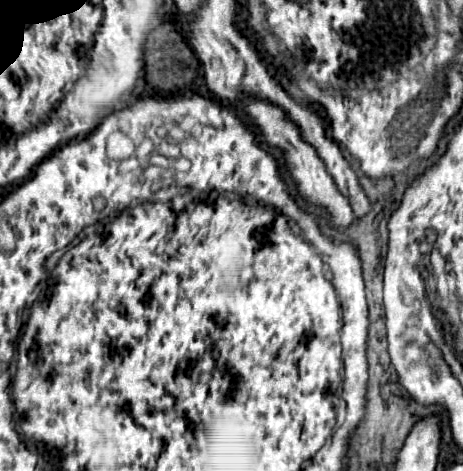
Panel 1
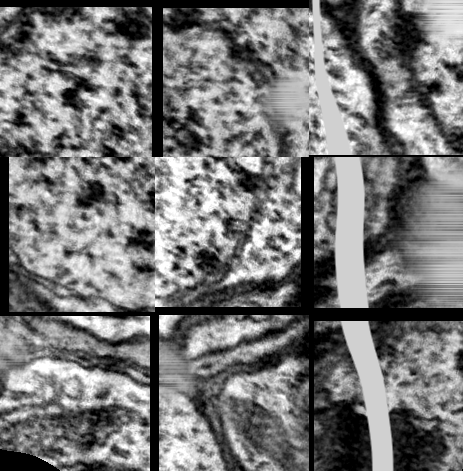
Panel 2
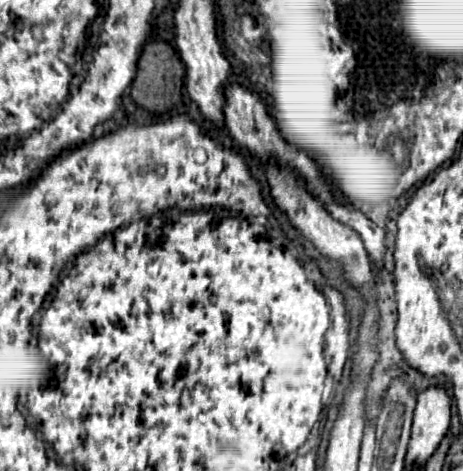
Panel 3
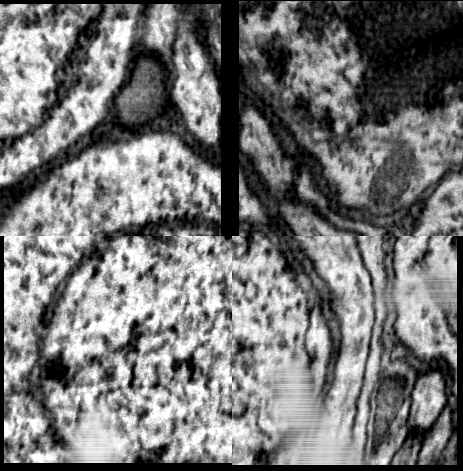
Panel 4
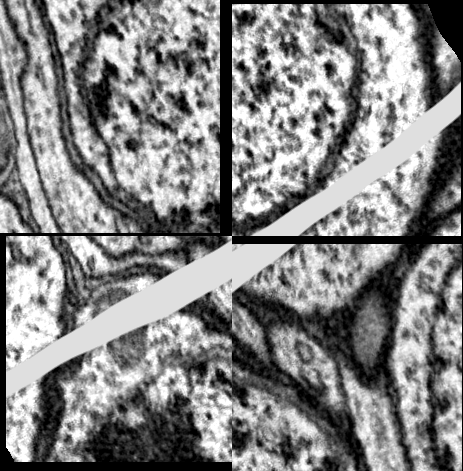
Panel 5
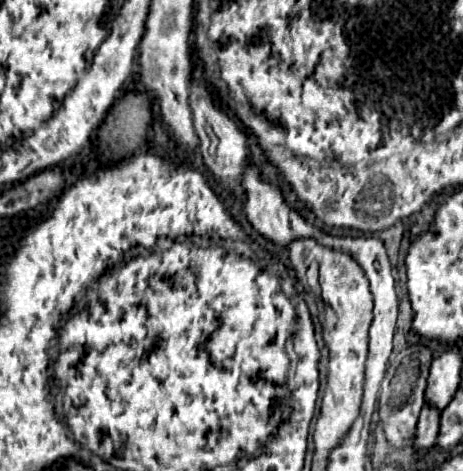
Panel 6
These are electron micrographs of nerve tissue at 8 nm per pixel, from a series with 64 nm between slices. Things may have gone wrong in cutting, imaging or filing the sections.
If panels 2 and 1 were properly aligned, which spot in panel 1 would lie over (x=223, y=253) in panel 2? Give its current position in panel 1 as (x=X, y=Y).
(x=250, y=220)

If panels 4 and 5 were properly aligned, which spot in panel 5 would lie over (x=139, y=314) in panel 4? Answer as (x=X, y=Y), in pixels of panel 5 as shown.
(x=280, y=115)

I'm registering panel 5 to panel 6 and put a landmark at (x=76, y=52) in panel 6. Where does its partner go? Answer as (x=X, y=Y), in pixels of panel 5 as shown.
(x=449, y=360)

